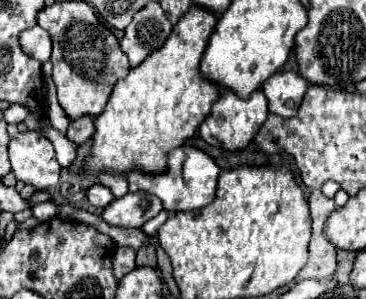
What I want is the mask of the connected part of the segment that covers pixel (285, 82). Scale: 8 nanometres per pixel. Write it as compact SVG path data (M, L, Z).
M285 70L273 74L265 84L263 92L269 102L269 110L277 116L291 118L299 112L299 100L303 100L303 92L307 92L309 82L299 76L299 72Z

